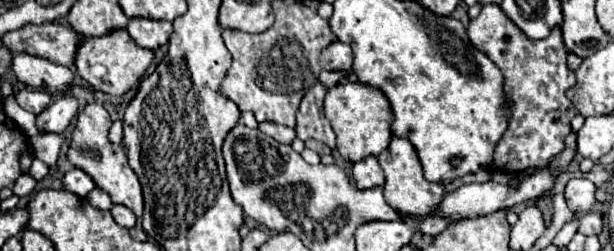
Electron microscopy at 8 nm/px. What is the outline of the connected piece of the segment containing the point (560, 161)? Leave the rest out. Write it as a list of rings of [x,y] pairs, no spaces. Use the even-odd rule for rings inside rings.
[[[570,132],[570,134],[566,136],[566,146],[564,146],[564,150],[562,150],[556,158],[552,158],[552,162],[548,162],[548,168],[550,168],[550,170],[556,170],[556,176],[560,176],[562,172],[568,170],[568,164],[572,162],[574,154],[576,154],[576,134]]]

